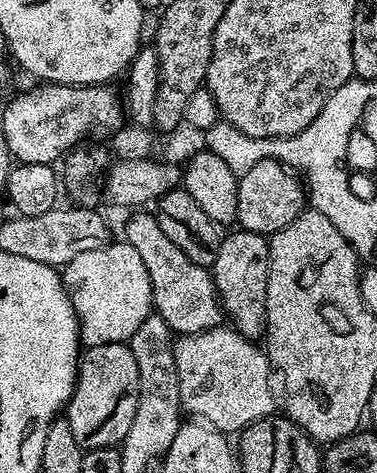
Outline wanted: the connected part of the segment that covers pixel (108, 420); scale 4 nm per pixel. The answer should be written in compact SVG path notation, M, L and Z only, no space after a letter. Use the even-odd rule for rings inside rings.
M109 343L86 347L78 360L78 379L74 392L64 408L64 418L72 425L76 445L91 451L97 447L113 447L132 429L138 400L136 357L126 343Z

